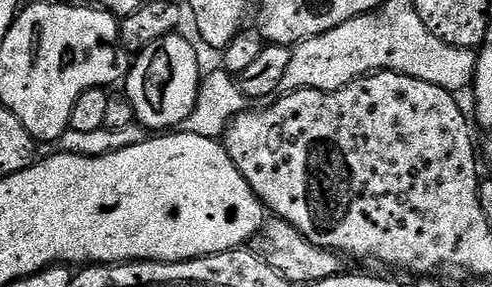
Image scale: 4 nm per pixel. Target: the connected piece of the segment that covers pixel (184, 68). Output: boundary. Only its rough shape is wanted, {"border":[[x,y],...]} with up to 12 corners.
{"border":[[169,34],[134,58],[127,95],[154,132],[184,124],[203,71]]}

